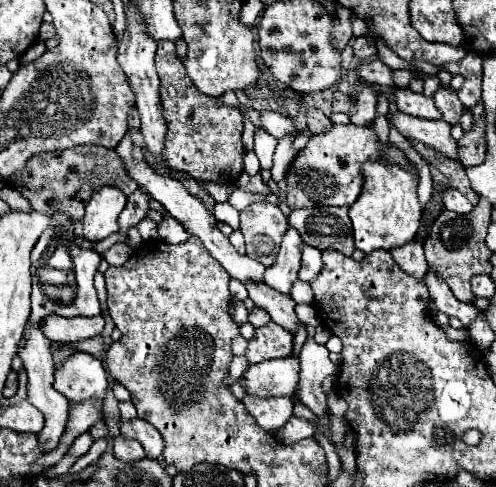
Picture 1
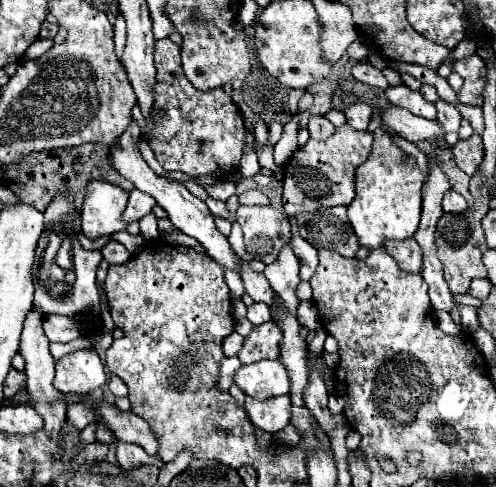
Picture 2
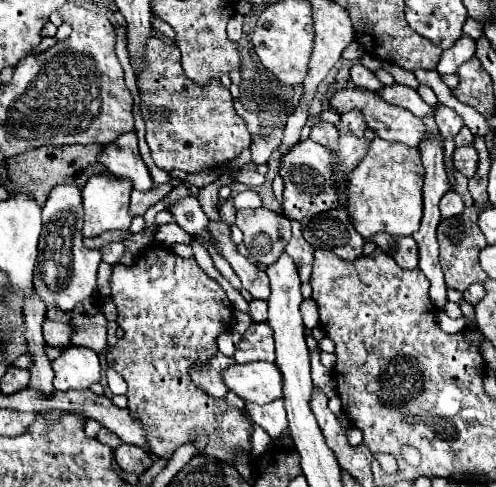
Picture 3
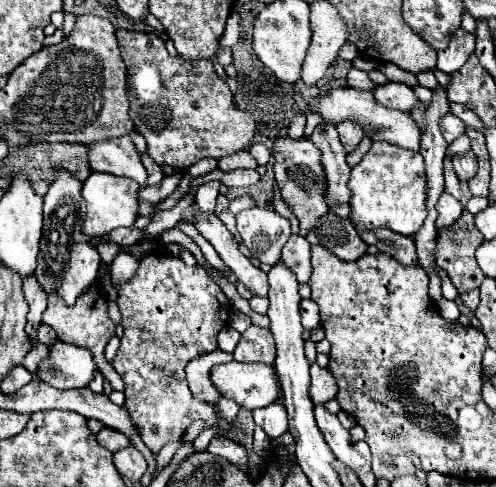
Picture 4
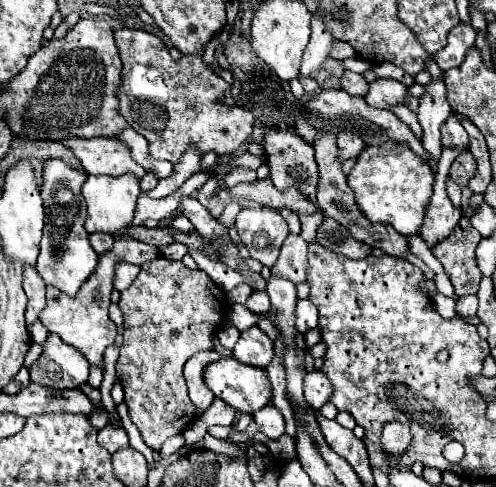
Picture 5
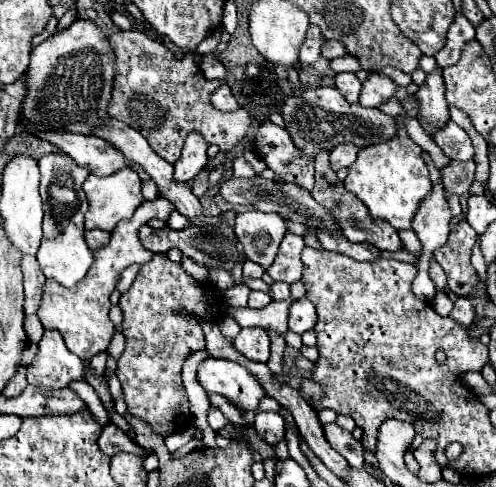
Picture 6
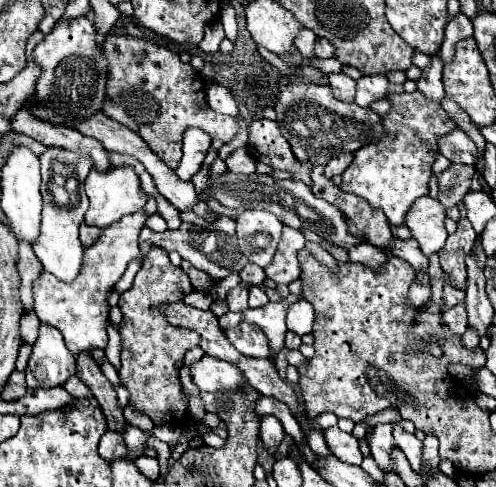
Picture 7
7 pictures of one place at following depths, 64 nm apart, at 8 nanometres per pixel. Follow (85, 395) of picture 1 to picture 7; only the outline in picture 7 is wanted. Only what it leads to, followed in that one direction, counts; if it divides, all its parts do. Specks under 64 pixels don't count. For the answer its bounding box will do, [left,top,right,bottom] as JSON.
[26,324,76,388]

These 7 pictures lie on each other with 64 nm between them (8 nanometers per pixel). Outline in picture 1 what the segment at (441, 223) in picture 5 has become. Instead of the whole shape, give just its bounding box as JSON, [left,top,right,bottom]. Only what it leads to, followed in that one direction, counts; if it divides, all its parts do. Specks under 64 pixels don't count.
[444,188,472,214]

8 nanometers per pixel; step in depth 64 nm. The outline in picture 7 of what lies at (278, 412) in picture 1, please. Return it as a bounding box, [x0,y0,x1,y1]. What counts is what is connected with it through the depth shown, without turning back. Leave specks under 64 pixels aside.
[260,416,284,456]

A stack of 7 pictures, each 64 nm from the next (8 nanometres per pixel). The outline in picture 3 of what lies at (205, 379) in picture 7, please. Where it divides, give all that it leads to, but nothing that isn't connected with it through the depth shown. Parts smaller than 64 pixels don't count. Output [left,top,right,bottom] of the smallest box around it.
[222,362,282,404]

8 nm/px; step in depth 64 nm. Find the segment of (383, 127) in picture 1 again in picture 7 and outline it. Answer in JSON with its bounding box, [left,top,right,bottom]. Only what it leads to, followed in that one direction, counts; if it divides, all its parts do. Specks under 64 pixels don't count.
[340,90,456,226]

